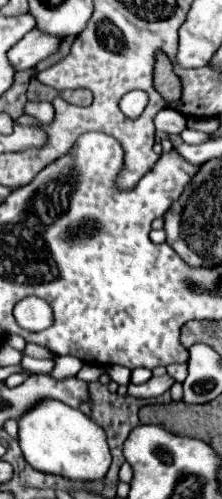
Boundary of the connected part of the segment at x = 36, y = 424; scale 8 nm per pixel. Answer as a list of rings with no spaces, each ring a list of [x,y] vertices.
[[[43,400],[37,408],[21,416],[19,446],[23,450],[25,460],[35,470],[43,474],[63,476],[69,480],[101,480],[105,478],[111,466],[111,454],[105,440],[105,432],[97,424],[93,424],[91,418],[57,400]]]

